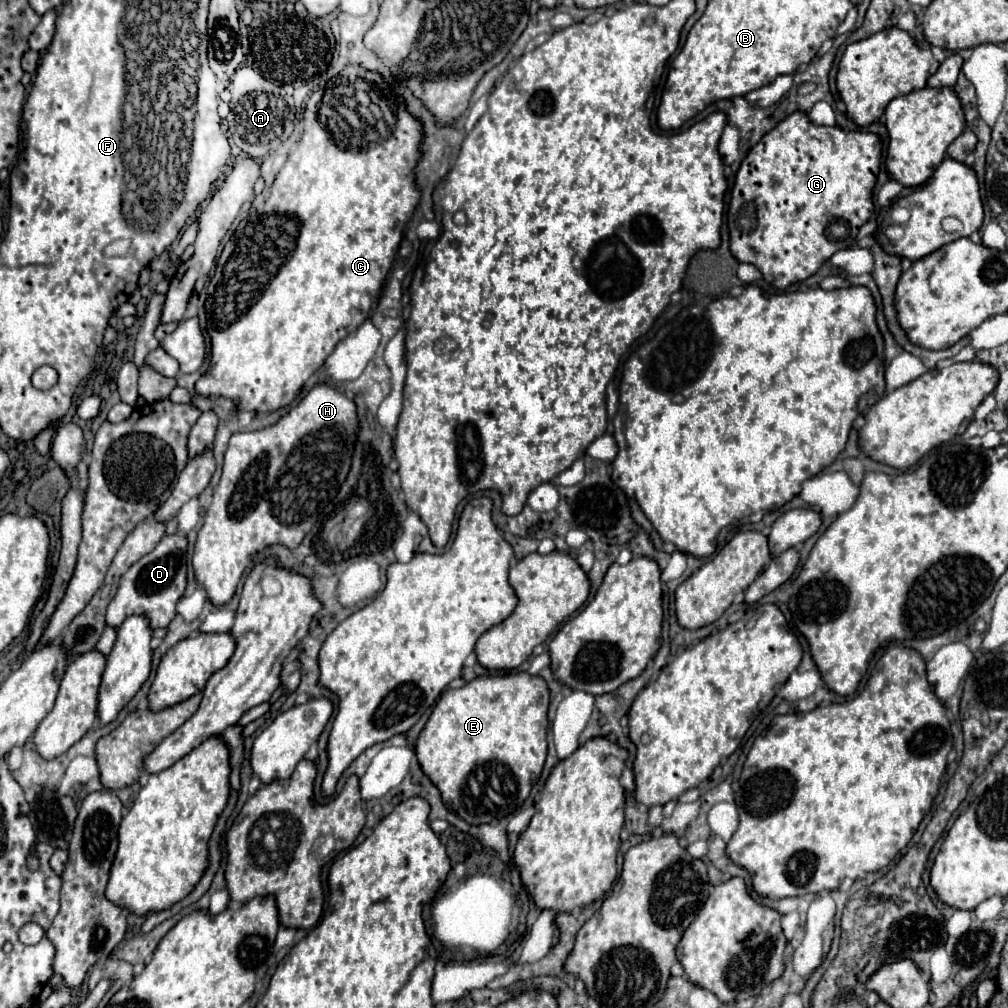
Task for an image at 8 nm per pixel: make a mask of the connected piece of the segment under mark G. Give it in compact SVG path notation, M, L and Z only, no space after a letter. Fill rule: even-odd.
M794 112L778 122L744 158L736 172L730 208L736 214L744 202L756 202L758 226L756 230L730 230L730 252L740 262L754 264L762 276L776 288L784 290L790 284L802 282L838 250L854 244L858 228L874 214L874 186L880 172L882 140L872 132L844 130L840 126L816 126L808 114ZM832 220L846 220L850 234L846 240L832 240L826 236L826 226Z

